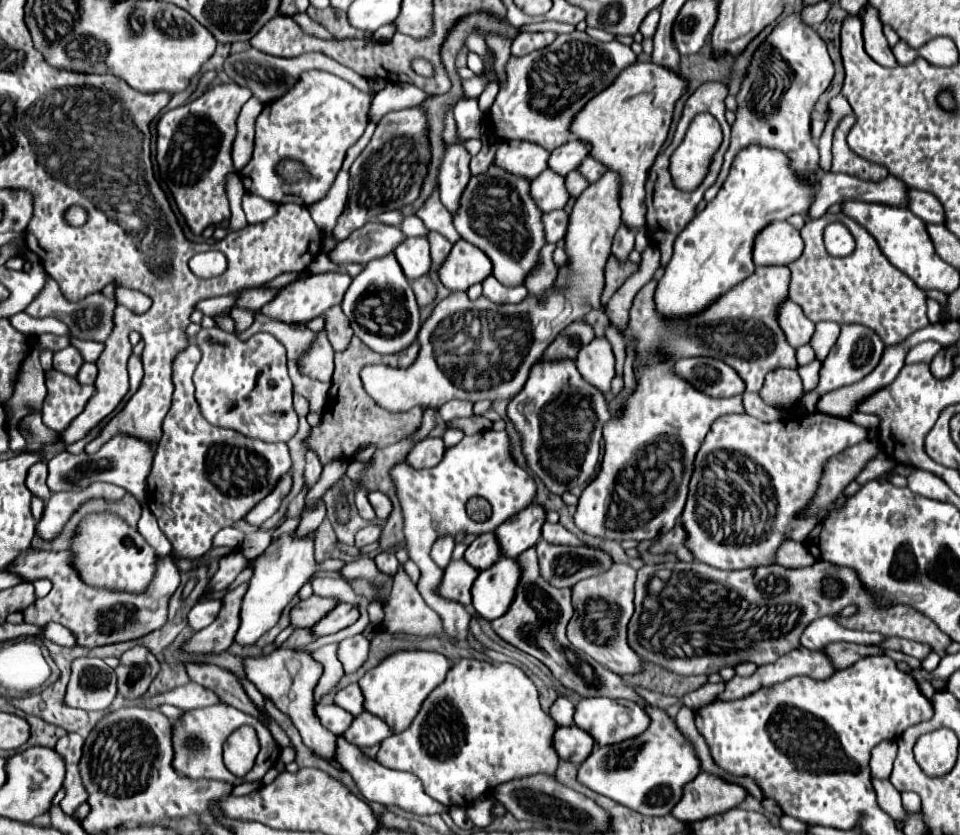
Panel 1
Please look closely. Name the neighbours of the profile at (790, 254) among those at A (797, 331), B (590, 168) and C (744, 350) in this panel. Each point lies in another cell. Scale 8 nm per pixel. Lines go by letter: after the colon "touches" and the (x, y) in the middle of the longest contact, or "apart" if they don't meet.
A: apart
B: apart
C: touches (771, 265)

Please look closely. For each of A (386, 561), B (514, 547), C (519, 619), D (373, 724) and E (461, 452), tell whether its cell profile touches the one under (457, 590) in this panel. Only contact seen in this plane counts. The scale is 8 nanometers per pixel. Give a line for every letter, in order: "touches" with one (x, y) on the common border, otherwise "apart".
A: apart
B: apart
C: apart
D: apart
E: touches (442, 596)

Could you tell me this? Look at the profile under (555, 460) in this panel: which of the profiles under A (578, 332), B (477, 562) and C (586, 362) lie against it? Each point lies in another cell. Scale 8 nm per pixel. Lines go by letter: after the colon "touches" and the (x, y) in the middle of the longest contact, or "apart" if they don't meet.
A: touches (557, 360)
B: apart
C: touches (586, 380)

